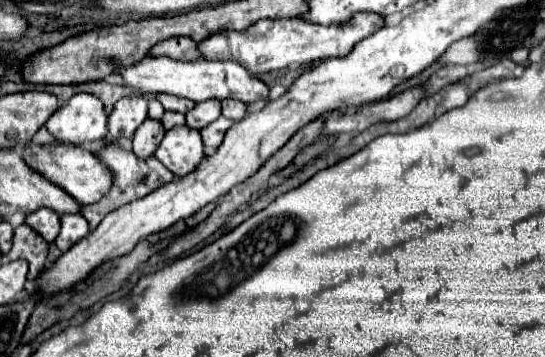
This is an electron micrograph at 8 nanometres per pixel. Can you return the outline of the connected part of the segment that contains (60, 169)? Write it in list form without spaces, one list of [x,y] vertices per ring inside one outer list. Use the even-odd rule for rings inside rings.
[[[28,145],[24,151],[24,161],[32,169],[42,173],[48,181],[56,183],[74,199],[78,199],[78,203],[82,205],[96,203],[114,185],[114,175],[110,173],[110,169],[92,151],[80,149],[76,145],[64,145],[64,147],[58,147],[58,151],[46,151],[46,145]]]

